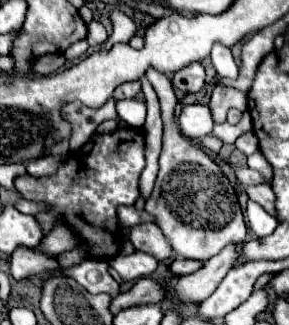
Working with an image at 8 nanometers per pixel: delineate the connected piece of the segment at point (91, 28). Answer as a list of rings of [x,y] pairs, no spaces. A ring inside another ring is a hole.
[[[98,22],[88,24],[88,38],[86,40],[90,46],[100,46],[106,42],[106,38],[108,38],[108,32],[104,30],[102,24],[98,24]]]

